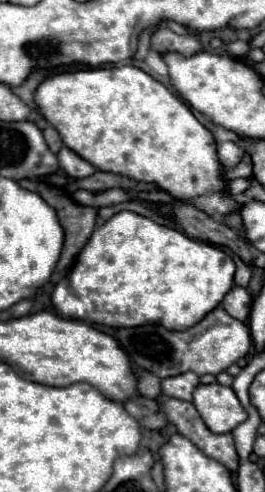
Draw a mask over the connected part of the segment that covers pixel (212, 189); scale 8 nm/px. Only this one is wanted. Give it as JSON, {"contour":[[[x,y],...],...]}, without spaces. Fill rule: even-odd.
{"contour":[[[134,65],[108,69],[78,69],[74,73],[56,73],[46,77],[34,93],[34,101],[46,121],[56,127],[64,145],[76,155],[92,163],[100,171],[132,177],[136,181],[156,183],[176,199],[188,199],[204,213],[232,213],[238,205],[224,191],[220,163],[216,157],[216,141],[212,133],[198,123],[186,103],[168,91],[160,81]]]}

